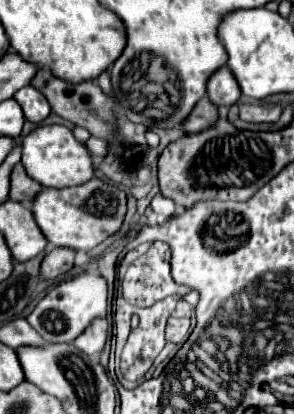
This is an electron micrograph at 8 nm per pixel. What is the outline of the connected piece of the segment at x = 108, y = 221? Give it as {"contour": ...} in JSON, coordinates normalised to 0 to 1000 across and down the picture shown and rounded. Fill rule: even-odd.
{"contour":[[[347,430],[211,459],[150,454],[116,478],[109,512],[143,565],[177,594],[306,609],[408,556],[429,522],[429,464],[388,444],[354,440]]]}

